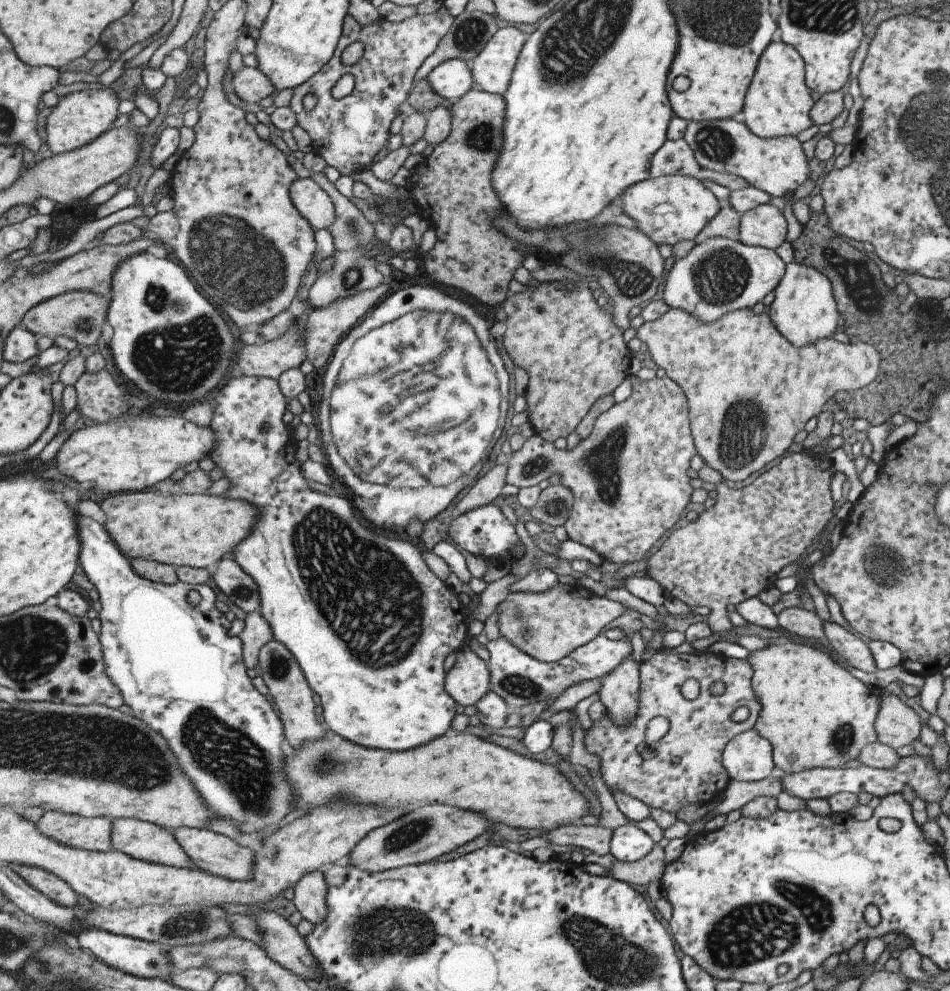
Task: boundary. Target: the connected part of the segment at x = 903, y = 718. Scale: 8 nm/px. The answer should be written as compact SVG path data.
M884 690L878 693L880 699L873 721L876 740L892 749L911 743L919 735L921 719L897 696Z

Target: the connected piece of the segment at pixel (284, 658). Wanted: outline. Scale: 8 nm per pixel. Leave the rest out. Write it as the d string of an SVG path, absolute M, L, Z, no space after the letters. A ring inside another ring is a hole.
M273 639L261 645L257 654L257 664L261 670L261 678L267 687L267 697L273 704L282 724L284 737L291 748L300 747L309 739L320 739L326 728L324 724L318 723L313 708L313 691L309 688L305 677L300 671L294 656L280 642Z

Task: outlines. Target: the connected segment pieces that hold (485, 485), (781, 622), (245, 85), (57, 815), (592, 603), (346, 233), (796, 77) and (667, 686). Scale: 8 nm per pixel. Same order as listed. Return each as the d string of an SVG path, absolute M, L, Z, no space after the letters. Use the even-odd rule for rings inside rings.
M507 462L495 464L481 478L475 479L475 483L470 484L461 500L455 505L452 518L454 519L457 515L472 508L486 505L499 495L501 488L506 484L505 475L507 467Z
M796 606L782 608L776 614L776 621L781 629L791 633L792 635L798 635L817 640L825 639L822 629L822 622L812 609L807 611Z
M255 67L239 68L232 74L230 82L235 96L245 104L255 104L267 95L275 95L270 82Z
M45 811L37 822L37 832L59 844L86 851L110 850L110 819L80 817L57 811Z
M555 583L548 589L538 593L508 591L505 598L494 608L494 612L498 613L498 632L501 637L507 639L511 645L530 657L542 663L552 663L561 661L572 650L593 640L599 634L599 630L605 624L609 624L611 620L617 618L624 609L627 608L602 596L595 595L595 593L586 591L583 587L577 587L576 584Z
M309 172L310 179L313 179L324 191L334 204L335 220L326 228L332 238L334 253L332 254L332 267L324 274L315 279L307 291L307 302L311 308L323 308L330 305L333 300L354 295L357 291L375 288L382 282L382 276L375 269L386 255L385 244L375 237L373 223L357 209L347 198L341 195L327 181L320 172Z
M771 41L759 55L755 72L745 91L739 119L758 137L795 137L812 125L809 118L813 100L804 83L804 62L799 53L783 41Z
M657 651L649 660L640 664L638 674L640 676L638 706L634 719L626 725L618 725L607 715L606 710L606 714L600 719L592 721L589 730L583 730L582 741L585 750L599 758L597 772L601 780L609 791L626 794L648 807L665 810L671 814L691 805L703 805L715 800L719 794L723 794L730 782L729 775L721 762L723 747L736 734L751 729L759 714L758 700L750 688L752 675L750 664L745 659L734 659L707 651L694 654L665 654L665 652ZM688 678L694 678L699 684L699 695L695 700L685 700L679 691L681 684ZM715 681L721 681L725 685L725 690L719 696L709 692L709 687ZM741 706L747 708L748 716L742 722L734 722L731 720L731 714ZM655 716L663 716L667 719L668 730L653 746L648 747L653 749L653 754L647 760L643 760L641 754L637 752L637 746L644 745L643 732L647 722Z

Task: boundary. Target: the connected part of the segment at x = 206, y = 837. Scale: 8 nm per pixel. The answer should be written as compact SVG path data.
M175 827L172 837L175 842L178 842L185 856L197 869L234 881L250 879L253 852L236 844L232 839L208 829L196 829L193 827Z

